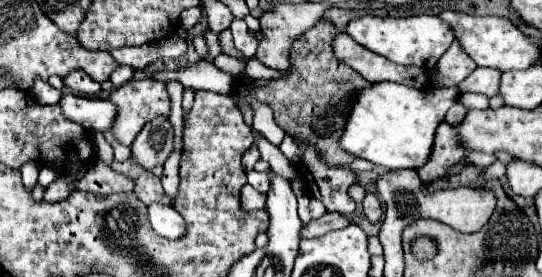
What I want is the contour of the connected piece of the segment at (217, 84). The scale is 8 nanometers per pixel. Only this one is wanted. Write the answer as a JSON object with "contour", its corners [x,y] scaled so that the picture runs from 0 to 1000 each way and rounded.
{"contour":[[[376,217],[336,238],[336,245],[317,253],[317,260],[288,260],[288,267],[280,267],[280,282],[306,289],[306,296],[325,289],[339,318],[354,318],[358,332],[391,325],[402,339],[421,339],[428,318],[428,296],[432,296],[428,274],[402,253],[391,224],[376,224]]]}

